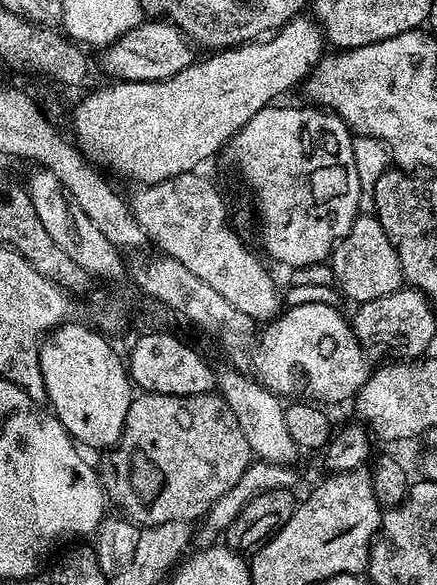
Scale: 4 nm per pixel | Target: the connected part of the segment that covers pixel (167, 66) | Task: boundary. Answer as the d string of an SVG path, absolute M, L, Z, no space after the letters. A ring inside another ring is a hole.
M142 21L131 33L125 33L100 52L101 67L113 81L150 83L183 73L195 62L194 44L169 21Z

